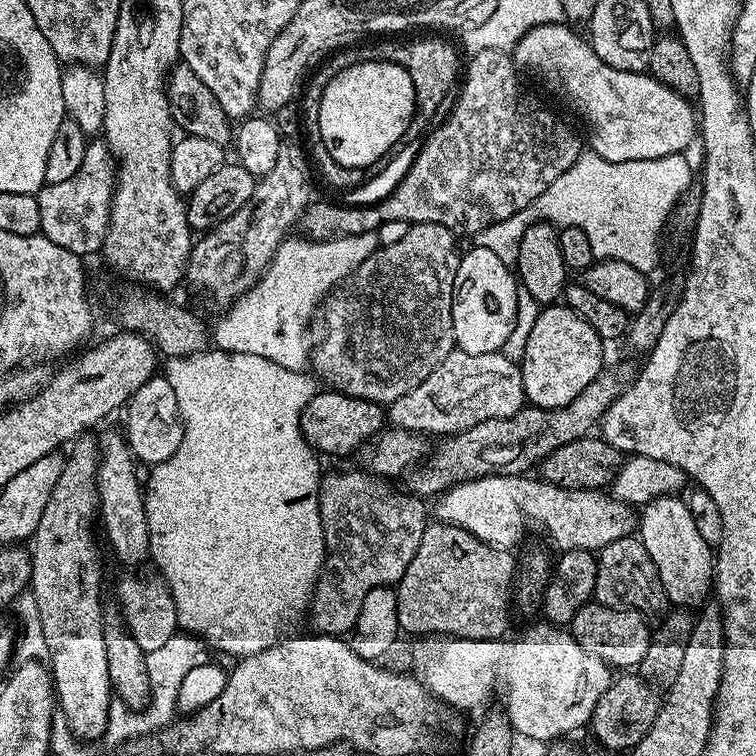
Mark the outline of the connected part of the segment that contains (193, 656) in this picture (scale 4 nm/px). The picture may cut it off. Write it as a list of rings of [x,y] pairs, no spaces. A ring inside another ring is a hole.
[[[176,634],[164,646],[147,653],[144,657],[146,674],[150,678],[150,696],[148,703],[137,710],[127,708],[122,701],[113,699],[108,711],[108,725],[104,731],[103,743],[121,746],[140,737],[151,737],[160,729],[167,727],[178,716],[178,690],[182,690],[182,682],[190,670],[209,663],[210,652],[203,640],[191,634]]]

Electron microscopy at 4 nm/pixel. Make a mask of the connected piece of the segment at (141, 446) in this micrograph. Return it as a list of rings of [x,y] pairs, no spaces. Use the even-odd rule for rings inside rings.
[[[163,374],[151,376],[145,384],[138,386],[126,405],[128,449],[141,465],[155,466],[166,462],[182,446],[184,423],[180,420],[178,398],[174,398],[174,386]]]

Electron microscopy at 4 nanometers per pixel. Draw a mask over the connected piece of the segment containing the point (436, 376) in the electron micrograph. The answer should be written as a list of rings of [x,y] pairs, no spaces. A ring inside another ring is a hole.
[[[453,350],[410,394],[402,394],[387,405],[386,416],[392,428],[423,434],[425,437],[445,438],[487,419],[510,418],[526,404],[520,364],[503,351],[490,354],[466,354]]]

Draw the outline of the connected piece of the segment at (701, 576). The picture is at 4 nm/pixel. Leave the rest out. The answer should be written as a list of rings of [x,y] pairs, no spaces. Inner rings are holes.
[[[679,495],[660,496],[643,505],[641,512],[644,513],[641,516],[639,513],[638,516],[638,538],[646,546],[662,578],[662,586],[668,595],[669,605],[679,606],[684,610],[692,610],[703,605],[707,601],[704,599],[710,596],[714,588],[714,549],[702,539],[702,534],[698,534],[687,503]]]

